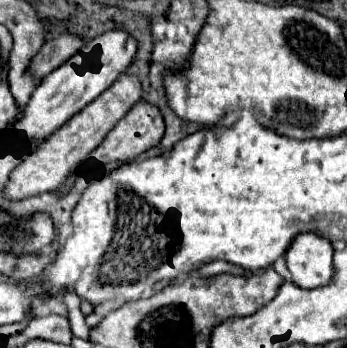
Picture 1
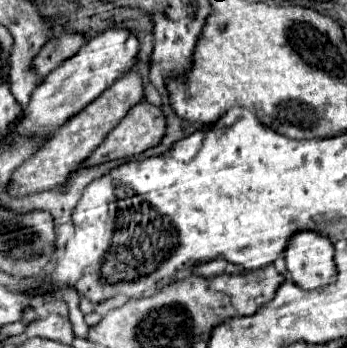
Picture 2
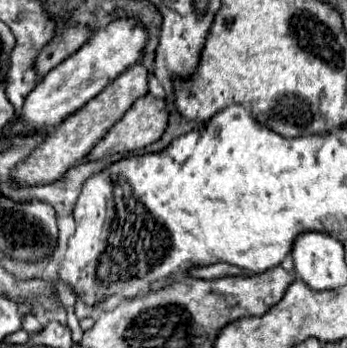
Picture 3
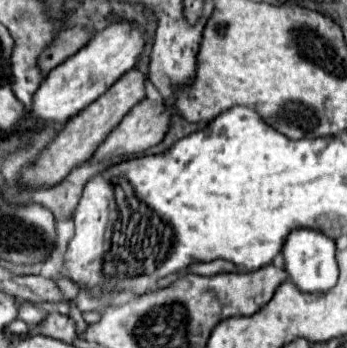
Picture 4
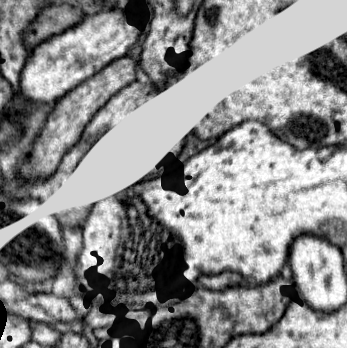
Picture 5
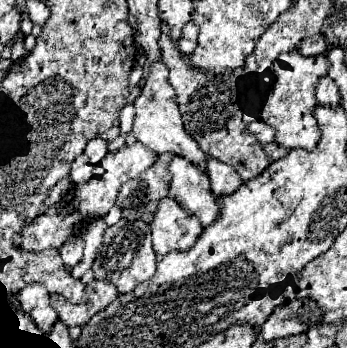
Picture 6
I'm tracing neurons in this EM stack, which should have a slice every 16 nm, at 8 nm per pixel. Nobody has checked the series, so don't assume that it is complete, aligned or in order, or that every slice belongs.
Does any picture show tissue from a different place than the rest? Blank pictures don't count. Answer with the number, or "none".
6

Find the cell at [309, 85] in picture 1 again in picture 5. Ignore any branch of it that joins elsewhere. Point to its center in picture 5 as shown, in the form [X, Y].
[303, 81]

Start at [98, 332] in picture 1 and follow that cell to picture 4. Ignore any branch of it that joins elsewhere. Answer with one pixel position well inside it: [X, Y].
[167, 331]

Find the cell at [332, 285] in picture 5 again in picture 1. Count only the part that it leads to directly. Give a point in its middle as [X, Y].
[310, 259]

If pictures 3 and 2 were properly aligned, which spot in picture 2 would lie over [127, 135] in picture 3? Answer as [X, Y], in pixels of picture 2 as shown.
[125, 140]

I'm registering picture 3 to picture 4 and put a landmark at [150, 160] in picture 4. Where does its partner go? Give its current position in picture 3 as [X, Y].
[149, 157]

